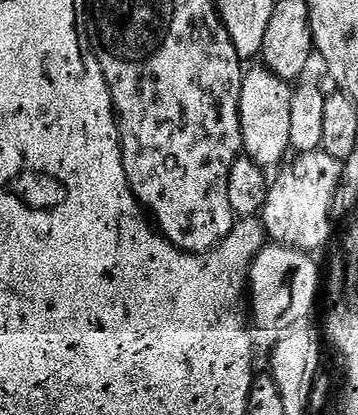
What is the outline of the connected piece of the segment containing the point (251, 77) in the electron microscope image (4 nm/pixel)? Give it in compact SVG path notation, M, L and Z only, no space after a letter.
M259 65L244 72L240 89L240 127L242 148L254 163L268 165L282 164L283 157L290 152L291 97L294 90L288 80L271 73L266 66Z

